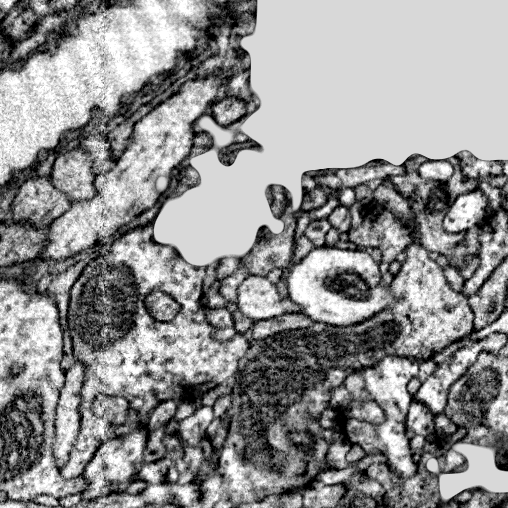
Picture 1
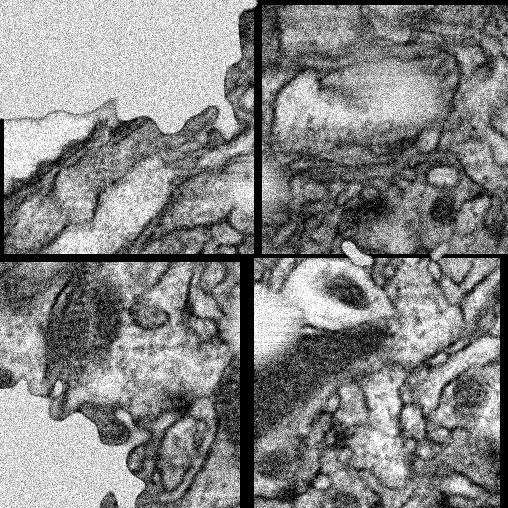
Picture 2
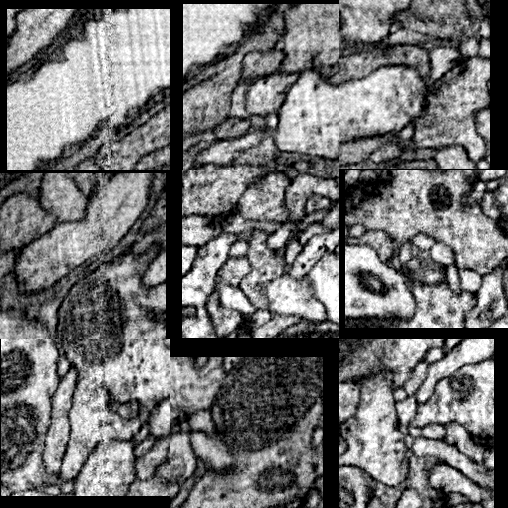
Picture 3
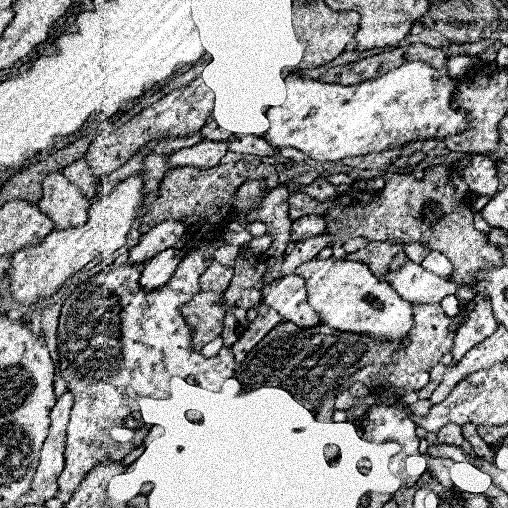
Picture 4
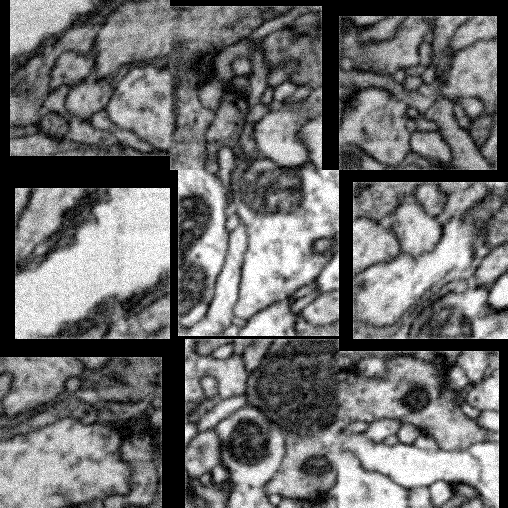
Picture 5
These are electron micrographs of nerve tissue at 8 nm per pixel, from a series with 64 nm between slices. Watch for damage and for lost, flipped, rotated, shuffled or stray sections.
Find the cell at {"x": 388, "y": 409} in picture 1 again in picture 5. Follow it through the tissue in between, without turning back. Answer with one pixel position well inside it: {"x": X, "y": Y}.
{"x": 374, "y": 120}

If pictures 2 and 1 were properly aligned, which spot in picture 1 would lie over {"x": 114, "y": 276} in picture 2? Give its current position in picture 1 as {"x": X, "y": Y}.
{"x": 128, "y": 268}

